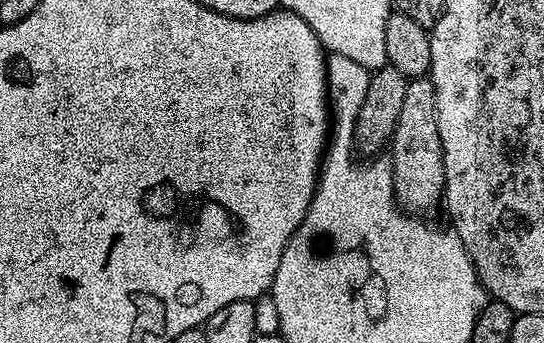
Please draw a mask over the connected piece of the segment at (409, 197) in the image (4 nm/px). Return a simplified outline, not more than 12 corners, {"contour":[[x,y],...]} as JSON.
{"contour":[[408,82],[389,144],[395,200],[408,213],[445,185],[437,93]]}

